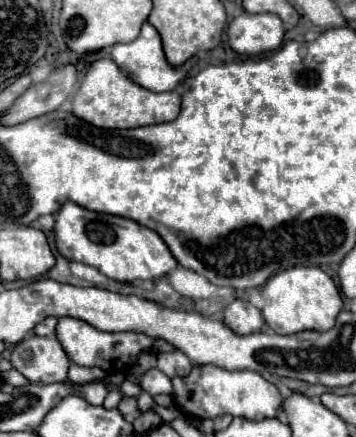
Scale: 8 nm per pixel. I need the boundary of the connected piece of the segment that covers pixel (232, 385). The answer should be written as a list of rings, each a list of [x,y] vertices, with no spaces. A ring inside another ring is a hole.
[[[195,365],[189,377],[175,377],[175,403],[185,415],[215,419],[219,415],[245,417],[249,421],[263,421],[281,413],[281,391],[255,371],[227,371],[217,365]]]

